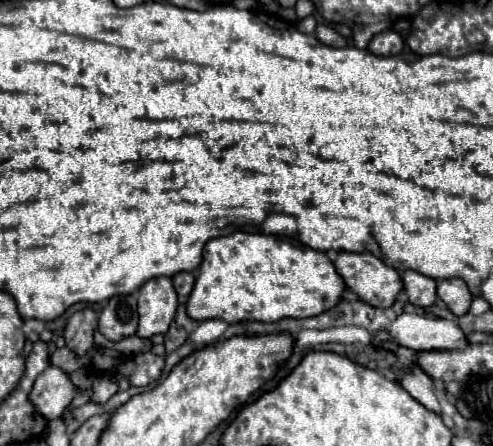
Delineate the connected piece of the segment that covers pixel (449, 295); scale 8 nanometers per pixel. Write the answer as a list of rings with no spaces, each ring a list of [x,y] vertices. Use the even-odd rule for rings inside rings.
[[[458,277],[440,281],[438,283],[438,297],[446,303],[446,307],[456,317],[468,313],[468,307],[470,307],[470,301],[472,301],[472,293],[468,291],[468,285]]]

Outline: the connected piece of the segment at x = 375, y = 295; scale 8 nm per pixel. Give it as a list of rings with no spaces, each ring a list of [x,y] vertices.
[[[340,251],[334,267],[344,279],[346,289],[356,293],[368,305],[390,307],[402,291],[400,273],[384,265],[372,253]]]

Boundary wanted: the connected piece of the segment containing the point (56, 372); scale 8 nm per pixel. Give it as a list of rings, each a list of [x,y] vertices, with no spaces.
[[[50,365],[34,381],[28,399],[34,405],[36,413],[52,421],[62,417],[62,413],[66,411],[66,407],[76,395],[78,395],[78,389],[70,383],[68,375],[62,369],[56,369]]]

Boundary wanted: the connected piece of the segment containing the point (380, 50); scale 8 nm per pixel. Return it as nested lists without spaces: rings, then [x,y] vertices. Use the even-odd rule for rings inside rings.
[[[384,31],[372,37],[372,41],[368,43],[368,51],[380,57],[390,57],[390,55],[398,55],[404,49],[404,39],[394,33],[394,31]]]

